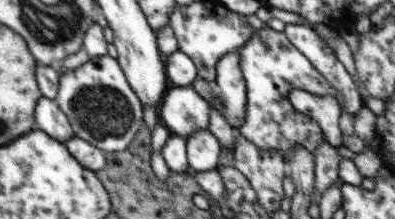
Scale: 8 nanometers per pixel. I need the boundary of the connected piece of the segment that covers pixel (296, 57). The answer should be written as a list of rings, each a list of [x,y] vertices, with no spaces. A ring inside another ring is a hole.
[[[264,26],[240,49],[240,67],[246,81],[247,104],[245,122],[237,127],[240,133],[263,151],[281,153],[283,159],[291,159],[297,143],[307,151],[315,151],[325,138],[325,132],[311,116],[297,111],[290,101],[293,88],[299,88],[313,95],[329,95],[333,87],[323,74],[304,57],[289,41],[284,32]]]

